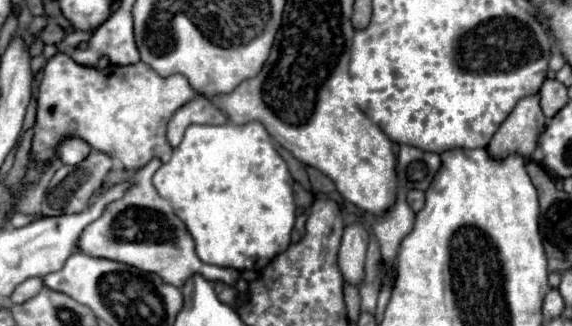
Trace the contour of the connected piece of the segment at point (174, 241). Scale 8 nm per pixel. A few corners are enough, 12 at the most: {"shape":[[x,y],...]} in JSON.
{"shape":[[161,160],[85,228],[79,250],[131,264],[181,288],[193,274],[235,286],[241,272],[205,264],[167,200]]}

